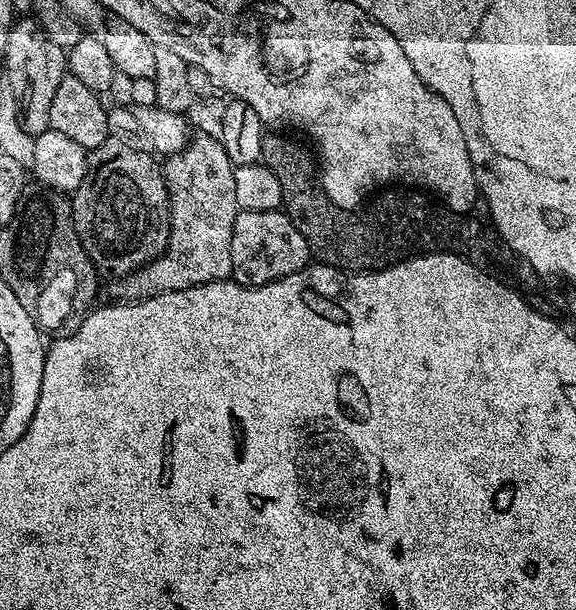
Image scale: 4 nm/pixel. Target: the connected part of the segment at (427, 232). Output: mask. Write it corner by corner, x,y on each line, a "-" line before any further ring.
296,124
292,130
298,140
293,140
290,134
263,135
261,163
266,164
276,178
280,178
282,208
296,230
304,234
315,261
331,264
333,268
347,272
373,272
419,254
451,252
453,256
462,256
479,268
486,269
486,252
494,252
494,236
490,236
490,232
482,232
478,224
470,224
470,214
452,212
418,190
386,190
379,196
372,196
371,190
366,189
360,196
343,198
327,188
323,142
314,136
314,132
306,132
302,124

